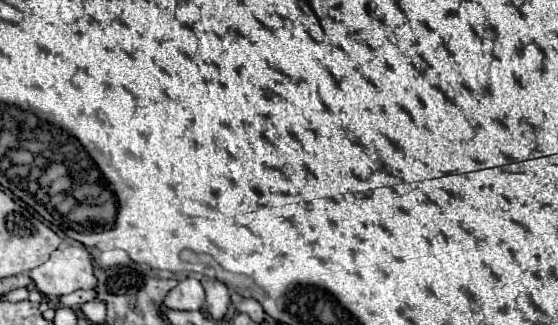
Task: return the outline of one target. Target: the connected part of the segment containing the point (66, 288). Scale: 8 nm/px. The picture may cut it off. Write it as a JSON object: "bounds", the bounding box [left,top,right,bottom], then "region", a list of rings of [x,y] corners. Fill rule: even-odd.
{"bounds":[30,244,96,298],"region":[[[82,244],[54,250],[50,258],[30,270],[36,288],[48,298],[60,298],[74,290],[88,290],[96,286],[92,258]]]}

